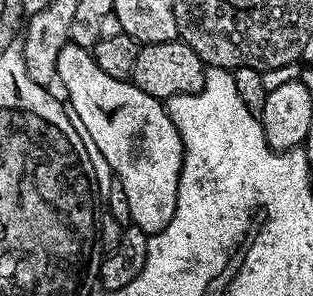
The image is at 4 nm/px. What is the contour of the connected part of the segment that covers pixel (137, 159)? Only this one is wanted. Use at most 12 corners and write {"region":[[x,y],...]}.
{"region":[[67,43],[57,84],[124,183],[130,220],[176,215],[182,140],[165,104]]}

